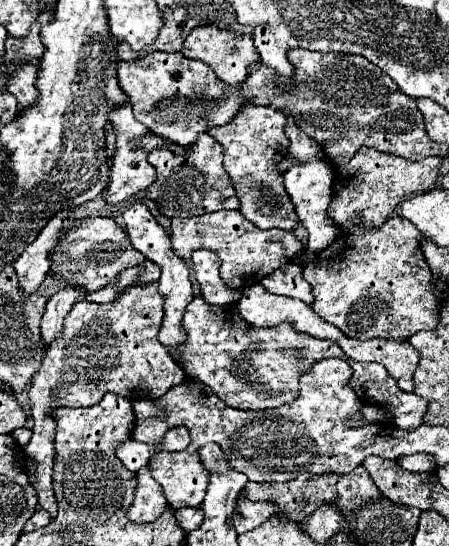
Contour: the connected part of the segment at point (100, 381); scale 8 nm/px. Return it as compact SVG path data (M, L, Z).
M150 282L146 286L132 286L124 290L112 306L94 304L94 302L76 302L70 310L70 314L64 318L64 330L62 334L50 342L44 362L38 370L38 374L32 380L30 388L30 412L34 420L32 438L24 446L26 456L34 458L38 462L38 476L34 482L34 488L38 492L38 504L40 508L48 510L52 518L56 518L56 498L52 492L52 466L54 466L54 430L56 422L52 418L54 408L60 406L94 406L102 400L104 394L114 392L118 396L126 396L128 400L156 400L160 398L168 388L180 384L184 380L182 368L170 358L166 348L158 342L158 330L162 324L162 294L158 294L158 284Z

